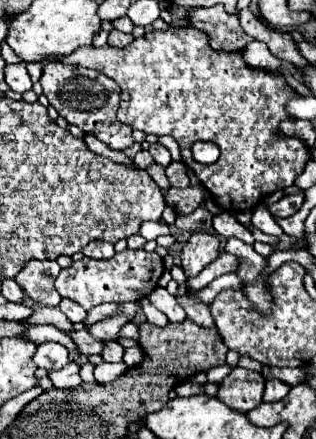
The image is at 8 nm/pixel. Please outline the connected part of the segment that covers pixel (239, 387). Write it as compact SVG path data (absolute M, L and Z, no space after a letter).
M235 367L221 381L217 397L231 409L247 413L263 403L263 385L265 377L261 373Z

